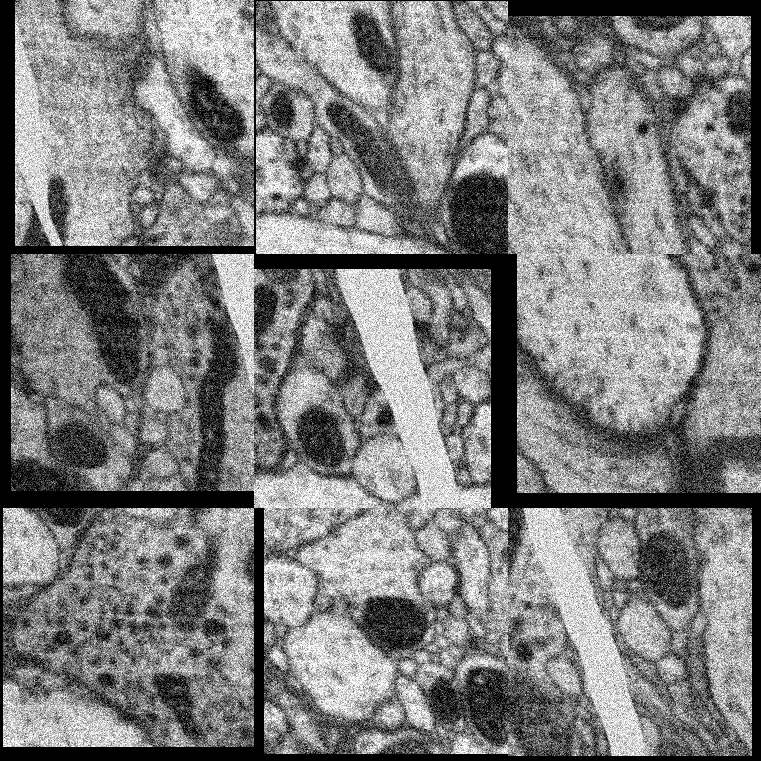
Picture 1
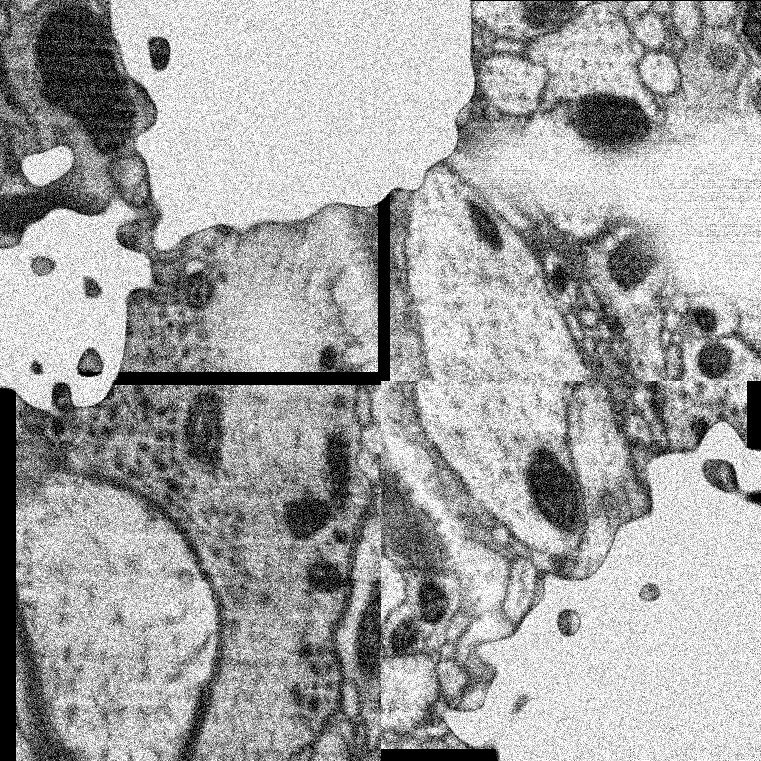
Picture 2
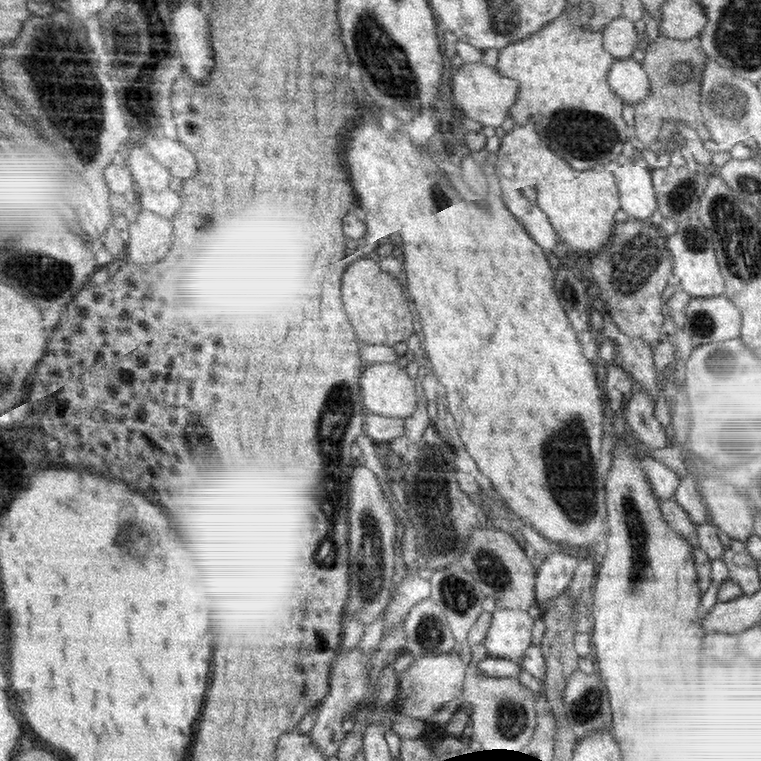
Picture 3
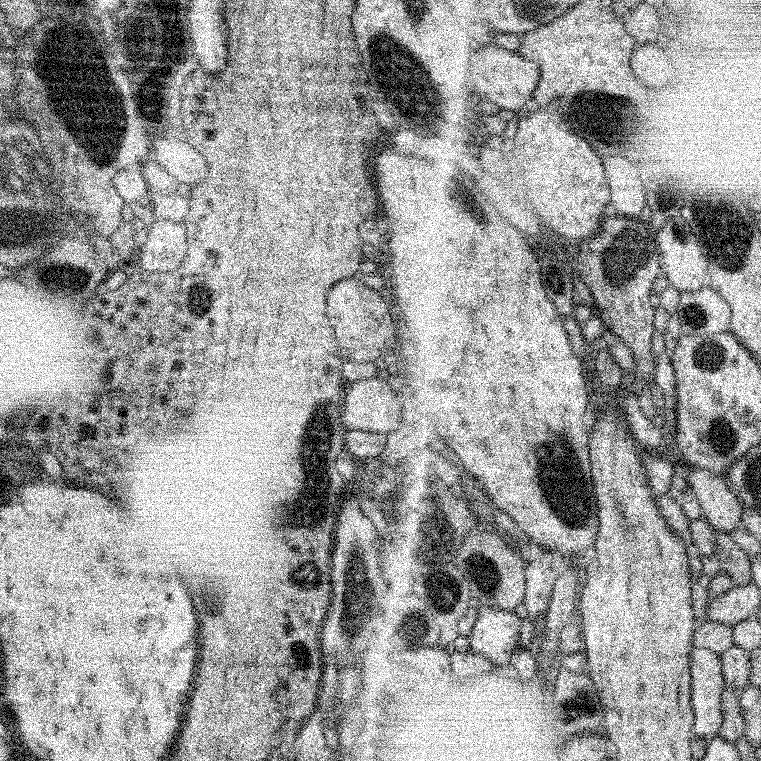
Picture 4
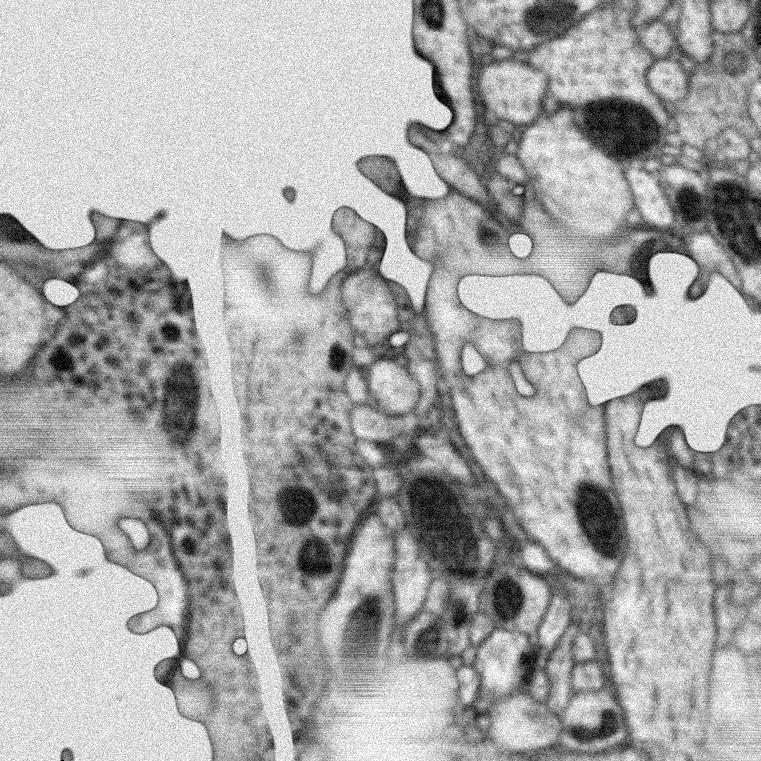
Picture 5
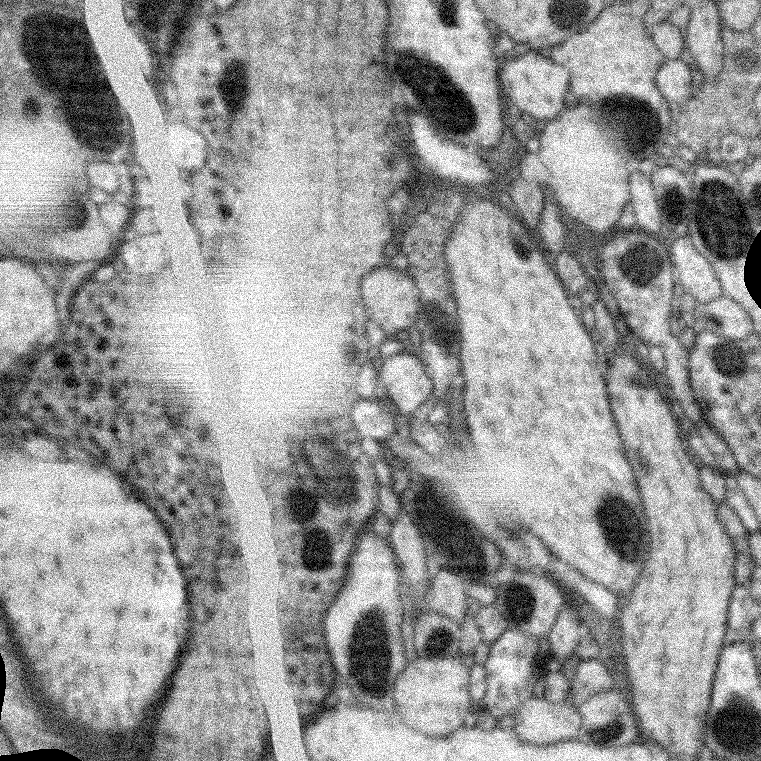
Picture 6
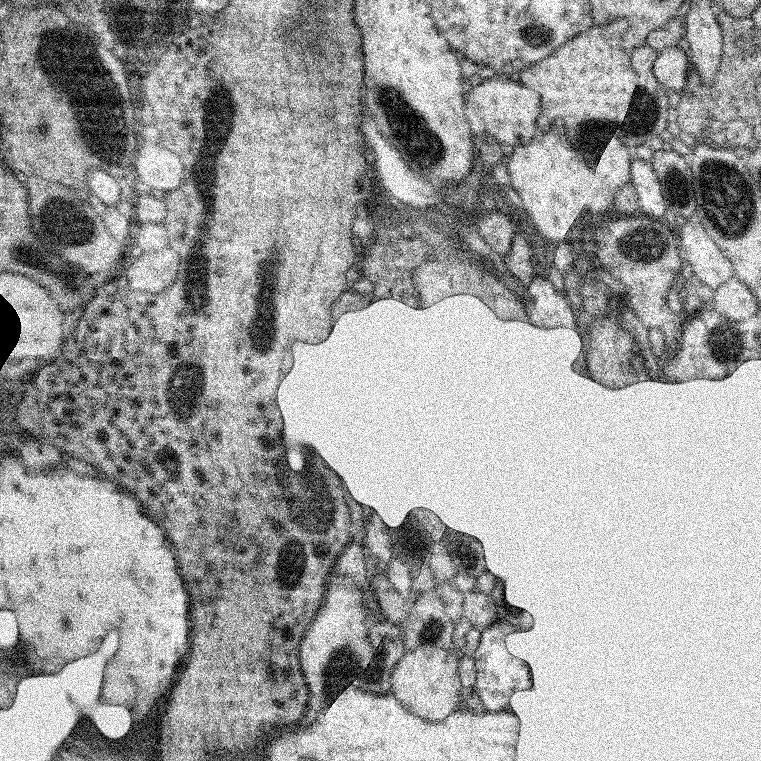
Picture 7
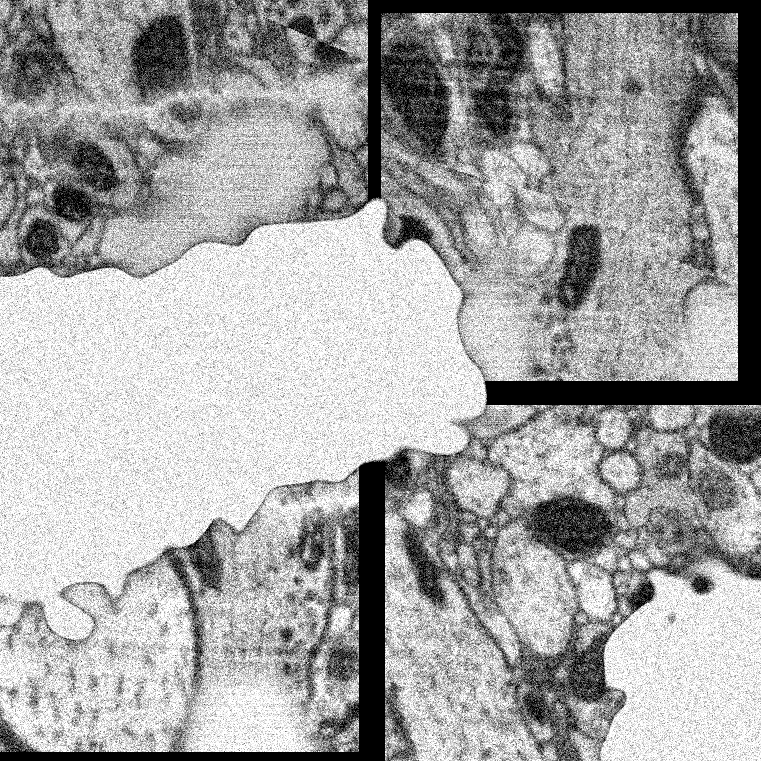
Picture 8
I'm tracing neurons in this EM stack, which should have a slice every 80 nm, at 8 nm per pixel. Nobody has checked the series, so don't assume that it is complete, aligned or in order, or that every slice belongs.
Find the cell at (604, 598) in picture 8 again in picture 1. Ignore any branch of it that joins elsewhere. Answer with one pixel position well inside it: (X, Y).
(421, 716)

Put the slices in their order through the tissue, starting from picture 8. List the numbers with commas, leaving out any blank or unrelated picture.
8, 3, 4, 2, 5, 6, 7, 1

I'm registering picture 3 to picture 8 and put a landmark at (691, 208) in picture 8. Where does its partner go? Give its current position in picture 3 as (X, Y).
(342, 209)

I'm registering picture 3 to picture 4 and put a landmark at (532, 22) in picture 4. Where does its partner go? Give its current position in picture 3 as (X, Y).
(514, 40)

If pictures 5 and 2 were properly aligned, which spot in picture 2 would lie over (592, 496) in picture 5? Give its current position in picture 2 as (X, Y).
(555, 480)

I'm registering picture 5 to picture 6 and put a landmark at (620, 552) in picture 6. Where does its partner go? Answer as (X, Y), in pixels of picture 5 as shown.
(606, 556)

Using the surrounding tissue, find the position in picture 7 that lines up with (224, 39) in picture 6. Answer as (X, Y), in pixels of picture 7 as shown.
(208, 58)

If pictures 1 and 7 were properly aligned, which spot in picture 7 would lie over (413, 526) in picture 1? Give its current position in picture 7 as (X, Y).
(631, 49)

